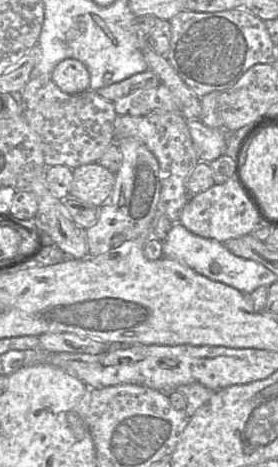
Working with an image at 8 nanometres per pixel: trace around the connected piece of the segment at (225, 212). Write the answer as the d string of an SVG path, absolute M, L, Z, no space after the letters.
M234 178L190 196L181 211L179 223L197 236L215 239L222 243L252 234L260 225L254 206Z

